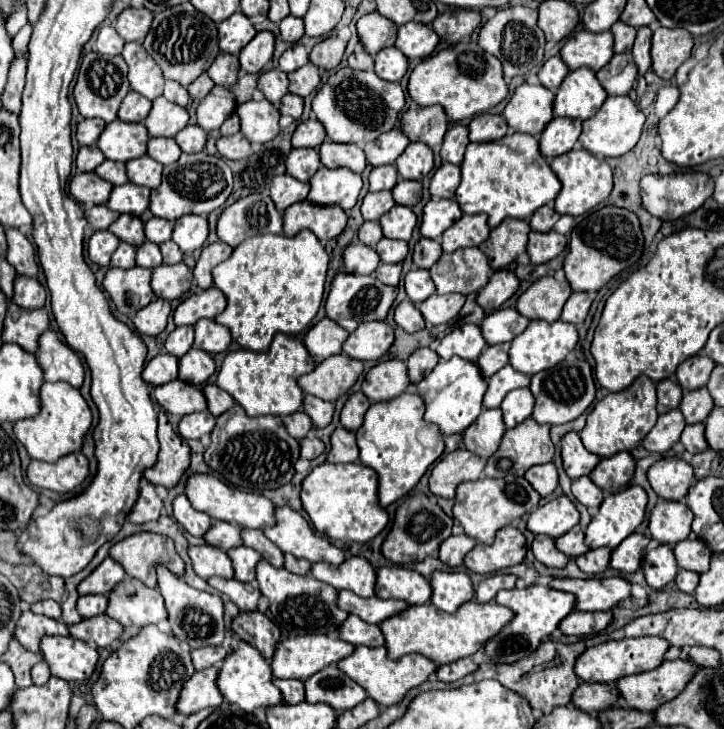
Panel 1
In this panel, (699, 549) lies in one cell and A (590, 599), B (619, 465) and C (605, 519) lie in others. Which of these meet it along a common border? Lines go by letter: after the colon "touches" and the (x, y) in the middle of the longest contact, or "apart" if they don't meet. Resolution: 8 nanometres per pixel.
A: apart
B: apart
C: apart

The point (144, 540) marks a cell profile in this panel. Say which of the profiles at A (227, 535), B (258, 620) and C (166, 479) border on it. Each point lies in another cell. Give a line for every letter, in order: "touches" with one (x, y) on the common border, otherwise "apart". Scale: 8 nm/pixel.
A: apart
B: apart
C: apart

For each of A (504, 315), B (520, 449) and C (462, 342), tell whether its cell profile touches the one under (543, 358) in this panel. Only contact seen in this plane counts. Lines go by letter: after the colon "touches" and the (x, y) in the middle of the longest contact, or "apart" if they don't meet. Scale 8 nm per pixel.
A: touches (521, 331)
B: apart
C: apart

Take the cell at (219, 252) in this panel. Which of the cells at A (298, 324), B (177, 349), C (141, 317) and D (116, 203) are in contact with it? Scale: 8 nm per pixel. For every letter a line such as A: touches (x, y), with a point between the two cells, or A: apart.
A: touches (218, 264)
B: apart
C: apart
D: apart

